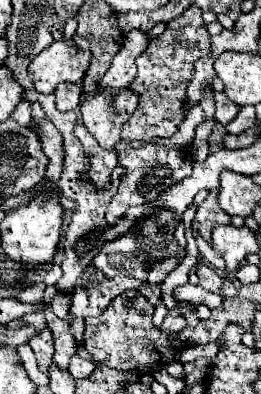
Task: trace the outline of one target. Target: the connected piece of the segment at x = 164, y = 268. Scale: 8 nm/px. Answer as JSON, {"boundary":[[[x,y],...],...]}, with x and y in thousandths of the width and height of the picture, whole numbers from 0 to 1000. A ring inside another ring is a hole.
{"boundary":[[[663,652],[648,660],[605,670],[571,688],[563,713],[579,723],[621,718],[636,698],[648,695],[670,680],[678,680],[690,673],[690,668],[693,662],[682,655]]]}

